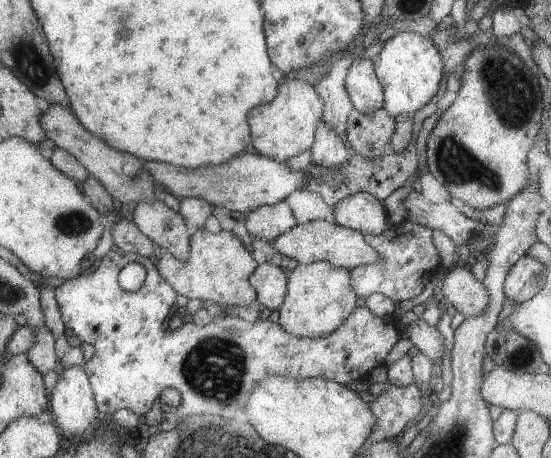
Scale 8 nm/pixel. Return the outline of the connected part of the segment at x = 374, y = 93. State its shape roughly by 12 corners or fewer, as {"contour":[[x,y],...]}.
{"contour":[[353,59],[344,87],[353,108],[376,112],[382,85],[371,59]]}

